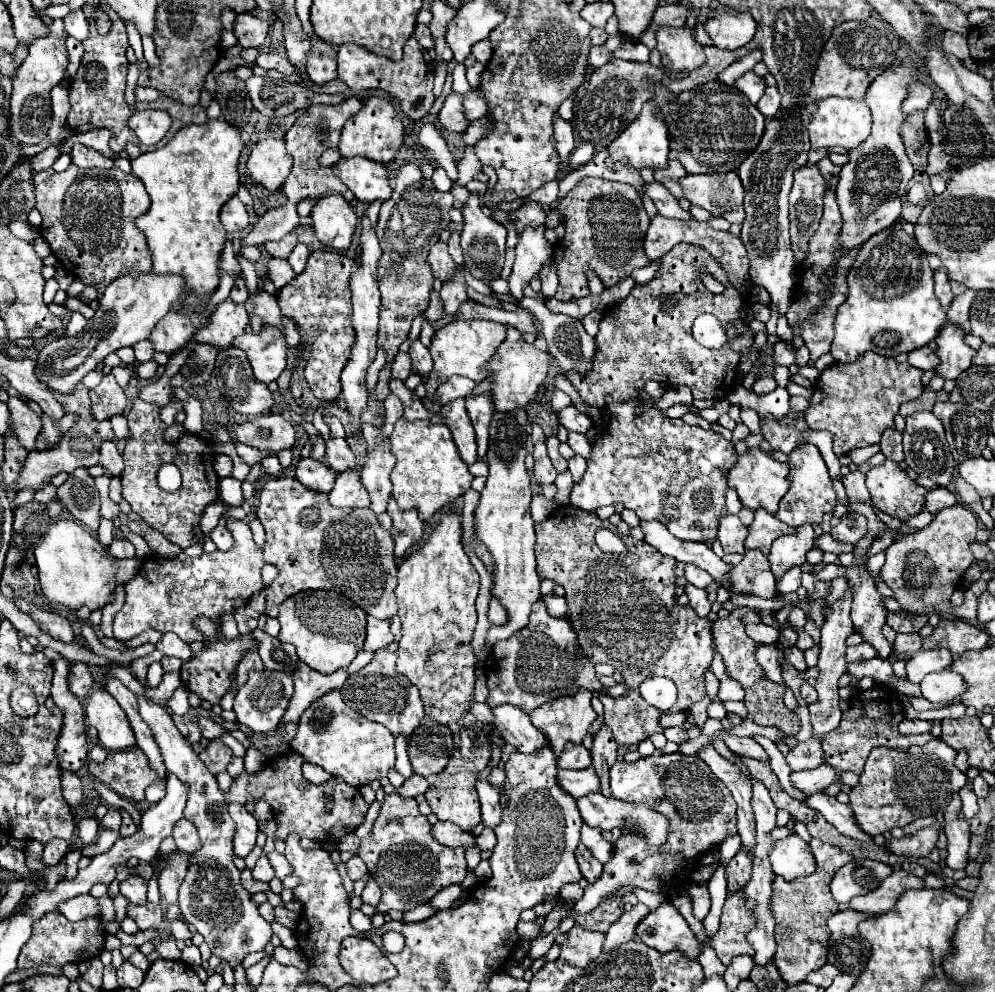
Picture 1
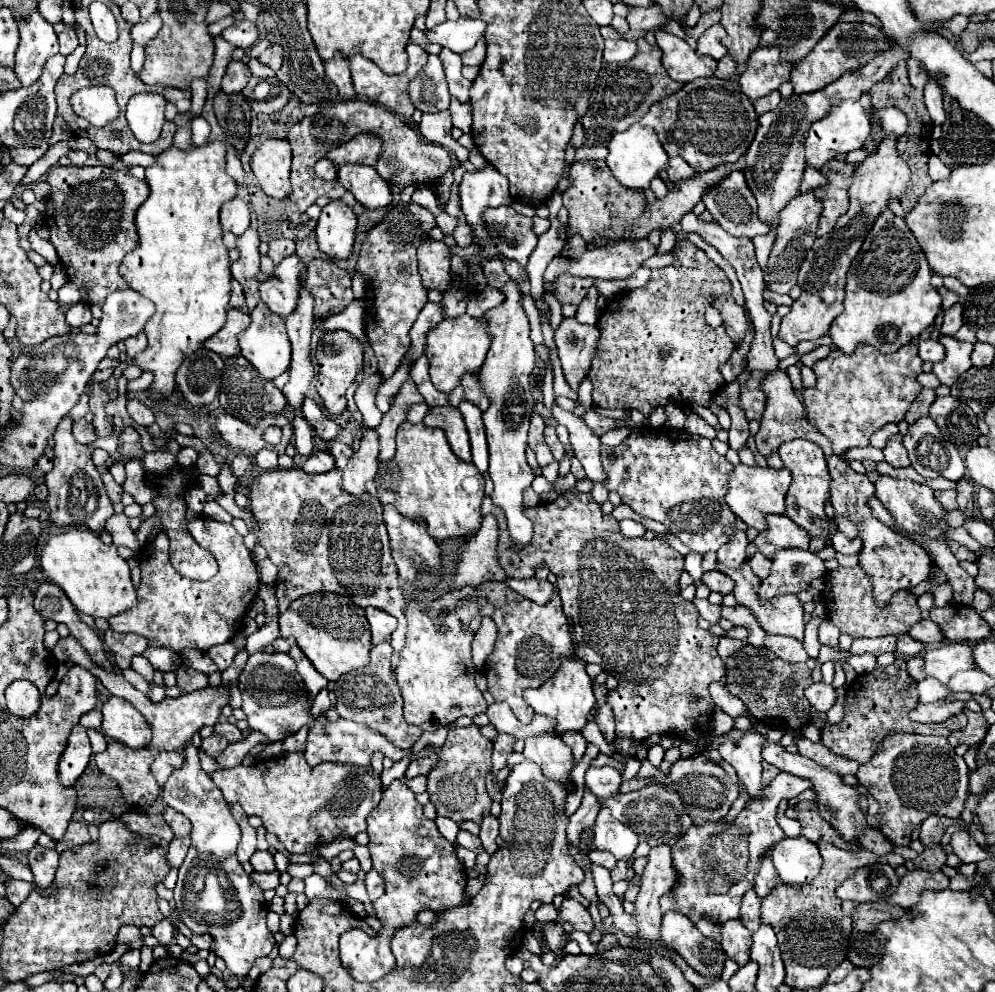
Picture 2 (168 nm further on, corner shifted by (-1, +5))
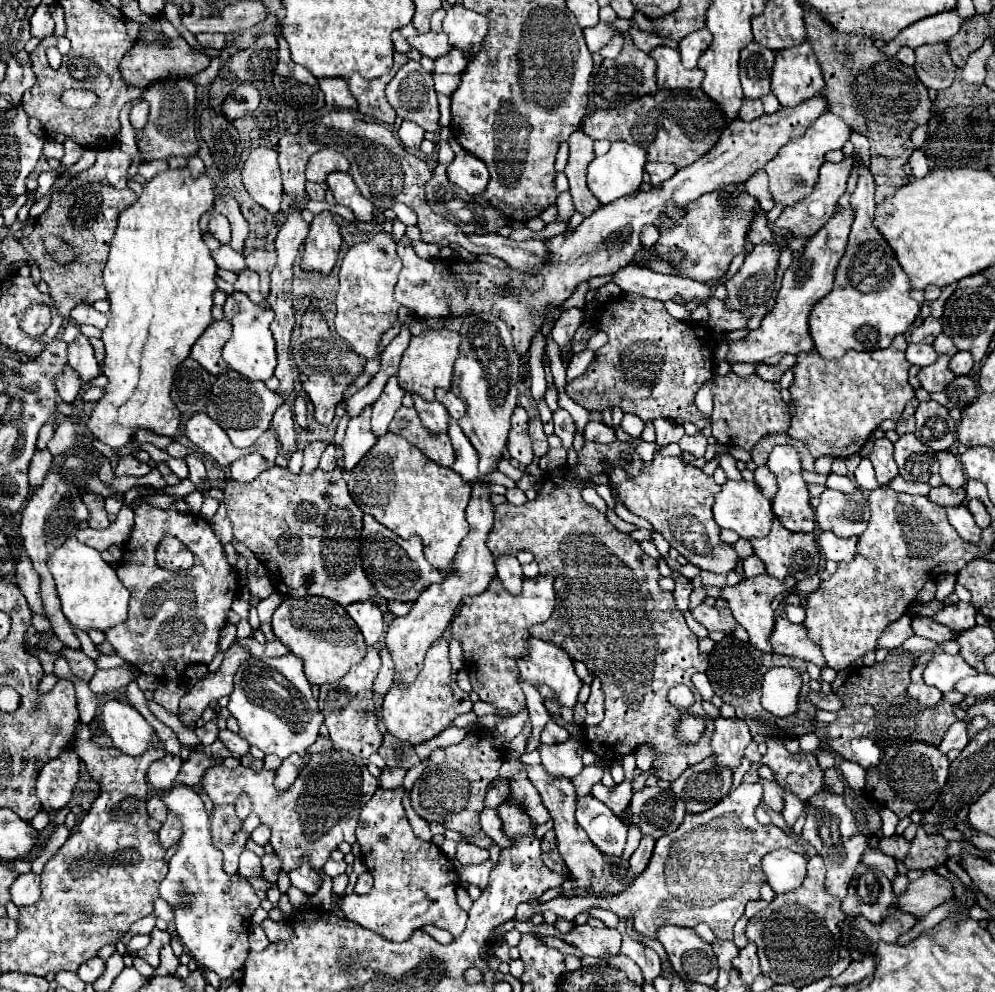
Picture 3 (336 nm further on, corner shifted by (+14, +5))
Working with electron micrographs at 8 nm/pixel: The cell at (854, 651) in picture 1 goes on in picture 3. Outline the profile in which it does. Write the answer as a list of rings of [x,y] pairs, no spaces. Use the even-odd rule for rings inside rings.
[[[905,614],[905,616],[901,616],[901,620],[889,624],[889,626],[885,628],[885,632],[877,638],[877,650],[879,650],[879,648],[897,650],[897,648],[901,646],[901,642],[907,640],[907,638],[913,634],[913,630],[909,628],[909,622],[911,622],[911,616]]]

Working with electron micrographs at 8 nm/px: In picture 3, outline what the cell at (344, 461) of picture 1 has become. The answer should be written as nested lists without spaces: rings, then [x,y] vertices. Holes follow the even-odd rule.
[[[329,444],[321,456],[321,462],[319,462],[319,468],[321,470],[333,470],[335,468],[335,446]]]

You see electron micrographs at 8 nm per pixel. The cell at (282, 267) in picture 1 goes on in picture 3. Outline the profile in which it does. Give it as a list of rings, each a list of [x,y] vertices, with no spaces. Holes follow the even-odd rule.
[[[221,246],[217,252],[213,252],[213,260],[217,262],[219,268],[231,270],[231,272],[241,272],[247,268],[245,256],[239,252],[233,252],[229,246]]]

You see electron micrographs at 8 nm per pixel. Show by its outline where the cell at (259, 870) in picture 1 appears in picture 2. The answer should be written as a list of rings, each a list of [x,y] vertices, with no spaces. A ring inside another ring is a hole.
[[[254,852],[252,858],[250,858],[250,864],[256,872],[272,872],[276,870],[276,864],[274,864],[274,858],[270,852]]]

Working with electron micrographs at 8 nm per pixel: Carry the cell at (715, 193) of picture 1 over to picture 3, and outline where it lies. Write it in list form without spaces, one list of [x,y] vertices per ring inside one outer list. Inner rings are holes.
[[[757,210],[751,224],[749,224],[749,230],[747,230],[747,240],[751,240],[753,244],[759,244],[761,240],[769,240],[769,236],[773,236],[773,232],[767,228],[767,218],[765,218],[765,212],[763,210]]]

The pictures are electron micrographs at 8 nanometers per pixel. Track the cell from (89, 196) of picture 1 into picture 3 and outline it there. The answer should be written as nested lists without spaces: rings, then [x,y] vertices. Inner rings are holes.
[[[87,184],[85,188],[81,186],[73,192],[53,192],[47,210],[33,222],[33,234],[21,242],[23,248],[37,260],[41,278],[49,284],[51,302],[57,314],[61,314],[63,318],[67,318],[69,312],[79,304],[91,306],[97,300],[107,300],[107,290],[103,286],[101,272],[107,262],[109,246],[117,228],[117,218],[125,208],[129,208],[137,200],[137,194],[131,188],[117,190],[113,186],[101,186],[103,194],[99,194],[97,188],[93,192],[93,188],[93,184]],[[47,236],[59,236],[63,242],[69,244],[77,258],[71,264],[55,262],[51,254],[47,254],[47,248],[43,244]]]

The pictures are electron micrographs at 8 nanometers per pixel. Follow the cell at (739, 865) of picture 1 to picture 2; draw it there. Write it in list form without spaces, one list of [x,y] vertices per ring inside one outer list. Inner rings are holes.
[[[754,890],[746,892],[744,902],[742,902],[742,924],[750,932],[756,932],[756,928],[760,926],[760,904],[762,900],[756,896]]]

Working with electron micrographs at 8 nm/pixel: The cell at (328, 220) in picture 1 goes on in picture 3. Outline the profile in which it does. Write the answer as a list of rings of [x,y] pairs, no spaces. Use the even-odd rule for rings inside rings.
[[[331,212],[315,214],[309,226],[309,234],[305,238],[301,268],[307,272],[329,274],[335,266],[339,248],[341,248],[341,232]]]

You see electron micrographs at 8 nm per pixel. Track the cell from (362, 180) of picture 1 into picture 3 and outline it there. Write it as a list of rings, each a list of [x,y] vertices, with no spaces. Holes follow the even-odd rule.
[[[331,172],[325,182],[327,182],[329,190],[333,192],[335,202],[351,208],[359,222],[369,222],[373,218],[375,206],[359,192],[359,188],[349,172]]]

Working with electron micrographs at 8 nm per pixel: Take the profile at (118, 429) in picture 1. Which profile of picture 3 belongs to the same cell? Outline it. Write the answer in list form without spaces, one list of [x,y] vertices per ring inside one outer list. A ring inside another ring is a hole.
[[[171,441],[171,443],[167,446],[167,453],[175,458],[185,458],[188,455],[194,453],[193,448],[190,446],[181,445],[179,442]]]

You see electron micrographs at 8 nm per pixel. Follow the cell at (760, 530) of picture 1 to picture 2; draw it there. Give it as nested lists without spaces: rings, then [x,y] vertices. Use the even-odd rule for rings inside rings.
[[[768,516],[768,530],[760,532],[752,542],[766,558],[774,558],[780,548],[800,548],[808,550],[810,538],[800,526],[796,526],[788,516]]]

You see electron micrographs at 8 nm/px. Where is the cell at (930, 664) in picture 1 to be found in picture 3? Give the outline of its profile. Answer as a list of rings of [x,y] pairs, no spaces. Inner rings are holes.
[[[935,652],[933,658],[925,664],[923,682],[939,688],[941,692],[949,692],[957,680],[969,674],[977,674],[977,670],[971,668],[959,654],[951,656],[947,652]]]

